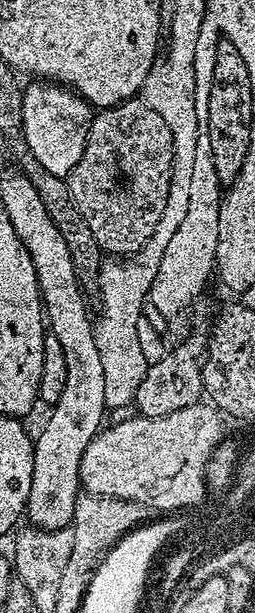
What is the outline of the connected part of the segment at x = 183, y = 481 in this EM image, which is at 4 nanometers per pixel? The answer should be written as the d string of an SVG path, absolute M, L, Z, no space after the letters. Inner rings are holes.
M198 404L179 408L158 418L136 417L129 418L126 422L117 422L114 426L106 425L87 444L81 461L82 487L88 493L98 494L103 498L127 499L142 503L154 511L161 510L157 512L181 512L186 508L200 507L206 501L207 471L203 468L203 462L208 462L207 454L212 452L211 448L201 450L197 446L216 446L215 440L223 440L219 436L222 415L212 405Z

